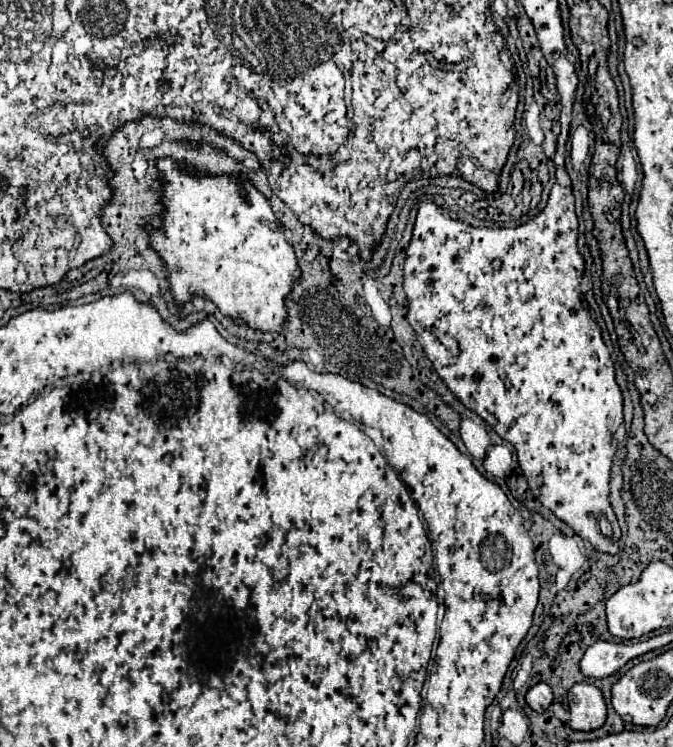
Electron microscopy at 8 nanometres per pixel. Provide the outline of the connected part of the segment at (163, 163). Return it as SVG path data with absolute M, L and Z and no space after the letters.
M167 157L155 159L155 167L161 177L161 227L151 227L151 223L147 223L145 229L149 233L149 247L157 251L169 271L169 291L175 303L183 307L195 297L205 297L237 325L247 325L263 333L283 333L283 323L289 321L285 299L301 281L301 269L293 245L283 237L283 225L275 219L269 199L247 179L245 173L235 177L187 173L183 161Z

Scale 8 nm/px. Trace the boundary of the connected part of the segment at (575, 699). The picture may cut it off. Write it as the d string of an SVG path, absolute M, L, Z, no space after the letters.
M577 683L569 691L569 725L575 731L599 729L607 719L607 705L599 687L591 683Z

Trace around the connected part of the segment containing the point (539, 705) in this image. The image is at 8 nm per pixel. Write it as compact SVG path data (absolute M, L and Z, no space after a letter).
M537 683L537 685L533 685L533 687L527 691L525 699L527 699L527 705L529 705L533 711L543 713L543 711L549 709L549 705L553 703L553 693L551 693L551 687L549 687L547 683Z

